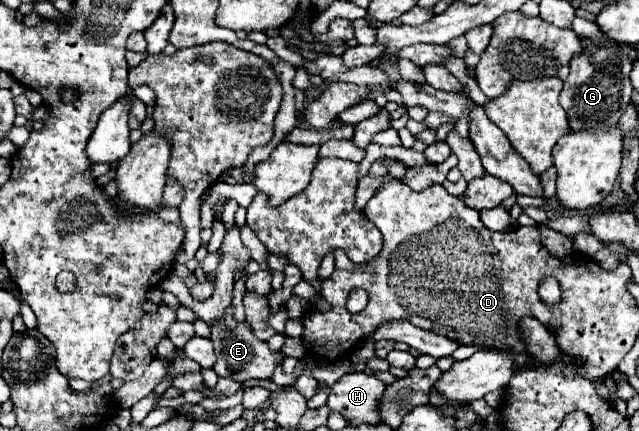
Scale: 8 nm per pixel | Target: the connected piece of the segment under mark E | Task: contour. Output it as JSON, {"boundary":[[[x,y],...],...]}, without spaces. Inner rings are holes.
{"boundary":[[[229,305],[229,311],[225,311],[225,319],[221,319],[221,323],[211,323],[209,329],[211,329],[209,339],[213,341],[213,347],[217,351],[217,363],[213,365],[213,369],[219,377],[233,379],[239,383],[243,383],[247,379],[273,381],[273,371],[285,359],[285,355],[281,351],[271,351],[267,341],[257,339],[253,335],[253,331],[249,329],[247,321],[243,321],[243,323],[237,321],[233,317],[233,305]]]}

